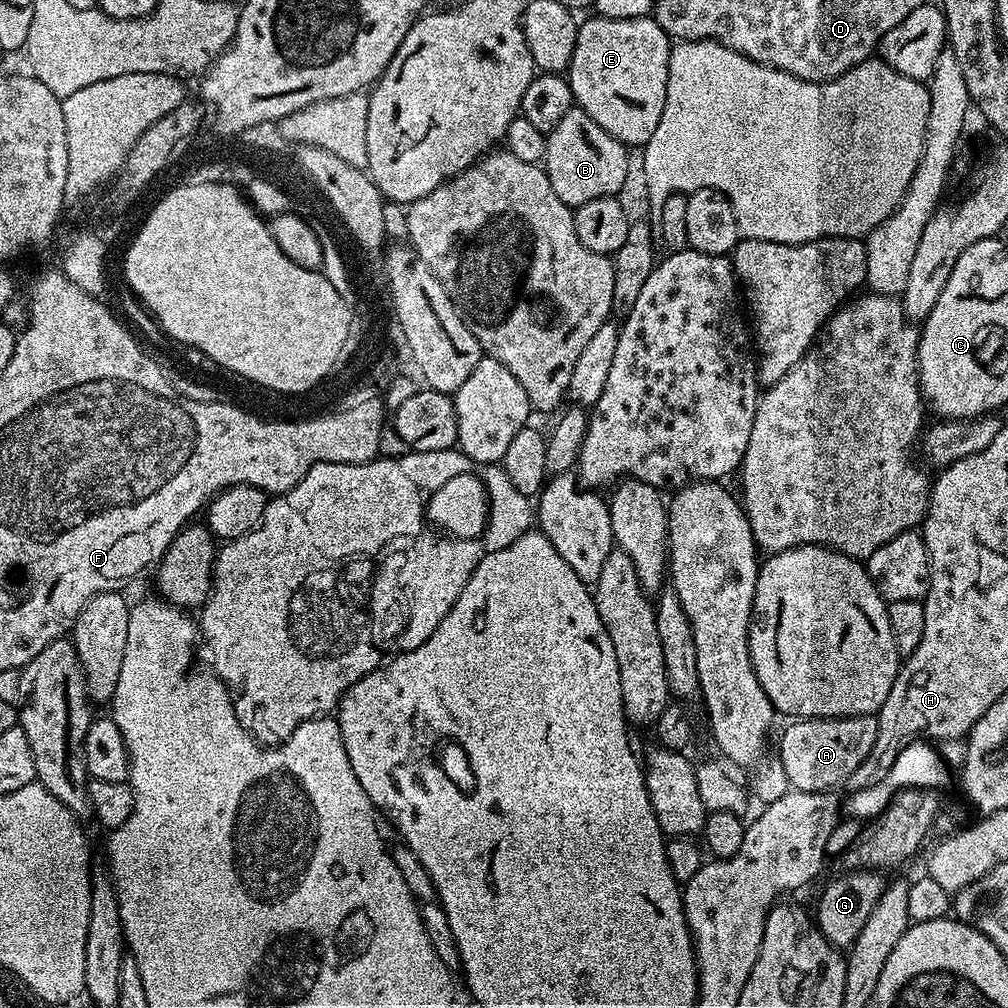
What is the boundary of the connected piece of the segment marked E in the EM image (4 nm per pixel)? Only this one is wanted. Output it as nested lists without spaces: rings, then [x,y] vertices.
[[[593,15],[576,30],[576,45],[572,61],[566,73],[568,85],[572,88],[572,99],[606,134],[618,138],[626,146],[643,146],[650,142],[650,134],[662,118],[662,106],[666,106],[668,85],[668,59],[672,53],[670,37],[664,33],[655,18],[606,18]]]

